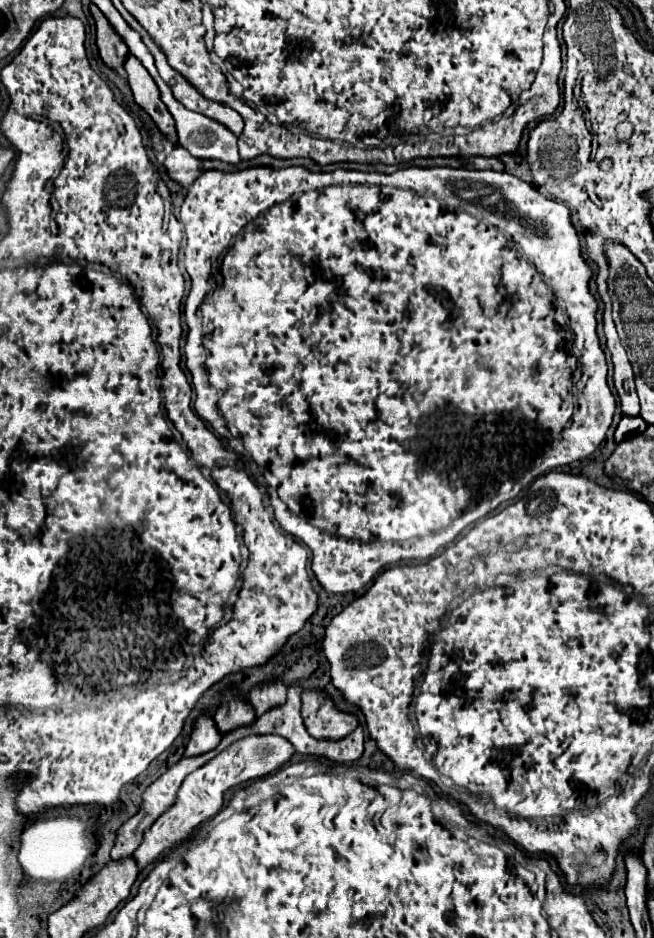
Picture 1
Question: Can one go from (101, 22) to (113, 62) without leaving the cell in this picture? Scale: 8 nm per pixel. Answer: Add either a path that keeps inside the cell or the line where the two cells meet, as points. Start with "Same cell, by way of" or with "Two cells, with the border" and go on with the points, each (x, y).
Same cell, by way of (106, 42)

